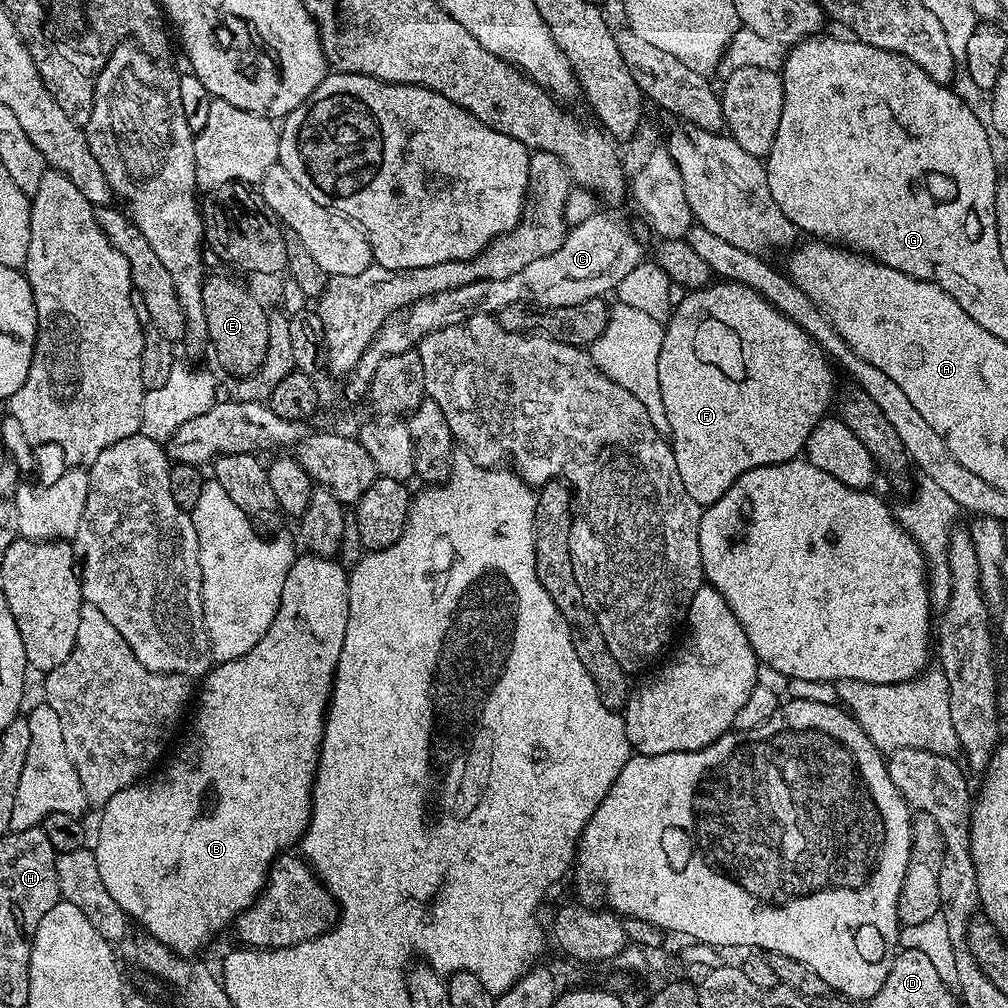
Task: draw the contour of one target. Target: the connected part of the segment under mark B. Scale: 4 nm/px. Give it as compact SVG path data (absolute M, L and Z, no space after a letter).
M311 554L297 555L293 559L290 570L286 574L286 582L282 586L282 598L278 602L278 614L274 614L274 622L266 634L262 634L262 642L258 642L245 656L237 660L226 660L217 663L203 677L204 689L200 692L200 701L196 704L196 713L192 716L192 725L188 728L188 737L180 748L176 760L172 760L160 773L141 778L135 784L126 786L126 790L118 790L110 802L102 805L104 812L100 816L100 829L94 832L94 851L98 862L98 874L102 877L110 898L122 906L122 910L133 921L136 920L145 929L147 935L162 942L179 956L189 958L200 954L200 951L223 930L231 925L236 917L260 899L268 883L268 874L276 857L295 849L304 838L304 832L312 817L312 784L316 781L316 770L320 766L320 747L324 737L324 718L328 715L328 706L332 702L332 685L336 683L336 667L342 658L342 646L346 642L346 626L348 625L348 582L349 573L344 573L335 559Z

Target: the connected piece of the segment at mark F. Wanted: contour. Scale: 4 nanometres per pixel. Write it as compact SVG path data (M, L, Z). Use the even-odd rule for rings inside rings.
M718 282L706 288L689 291L681 300L679 297L671 316L664 324L662 354L658 354L658 390L662 390L662 406L666 406L666 422L670 422L674 462L678 462L678 475L682 477L682 486L686 486L686 494L690 494L694 502L707 506L722 498L722 494L726 494L726 490L730 490L730 486L735 480L742 478L746 470L797 459L807 449L814 426L825 419L827 412L824 411L832 404L832 394L836 390L835 371L837 369L830 363L830 357L789 316L780 313L762 294L750 290L750 286Z

